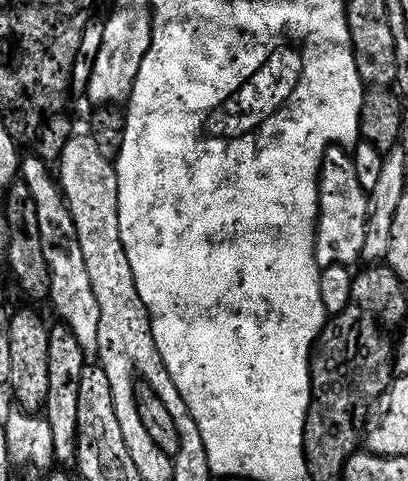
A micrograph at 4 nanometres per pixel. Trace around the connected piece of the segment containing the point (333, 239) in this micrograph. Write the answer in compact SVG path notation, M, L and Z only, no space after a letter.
M344 147L328 149L320 168L320 220L316 227L316 261L321 270L335 265L352 267L363 258L369 212L370 197L358 183L352 153Z

